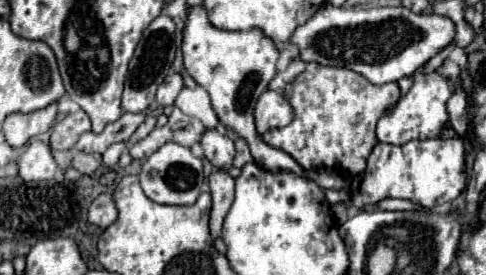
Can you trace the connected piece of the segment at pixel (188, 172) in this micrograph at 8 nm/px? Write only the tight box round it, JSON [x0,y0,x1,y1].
[140,142,204,204]

